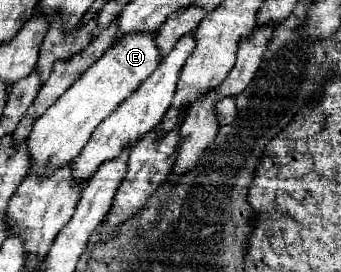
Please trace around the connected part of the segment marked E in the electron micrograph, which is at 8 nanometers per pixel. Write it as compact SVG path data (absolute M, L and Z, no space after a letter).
M131 32L121 36L95 64L91 64L71 88L47 108L47 112L35 120L27 138L31 152L31 168L55 168L75 160L81 148L101 120L105 120L117 104L121 104L131 92L151 74L161 62L161 52L155 42L157 32Z

